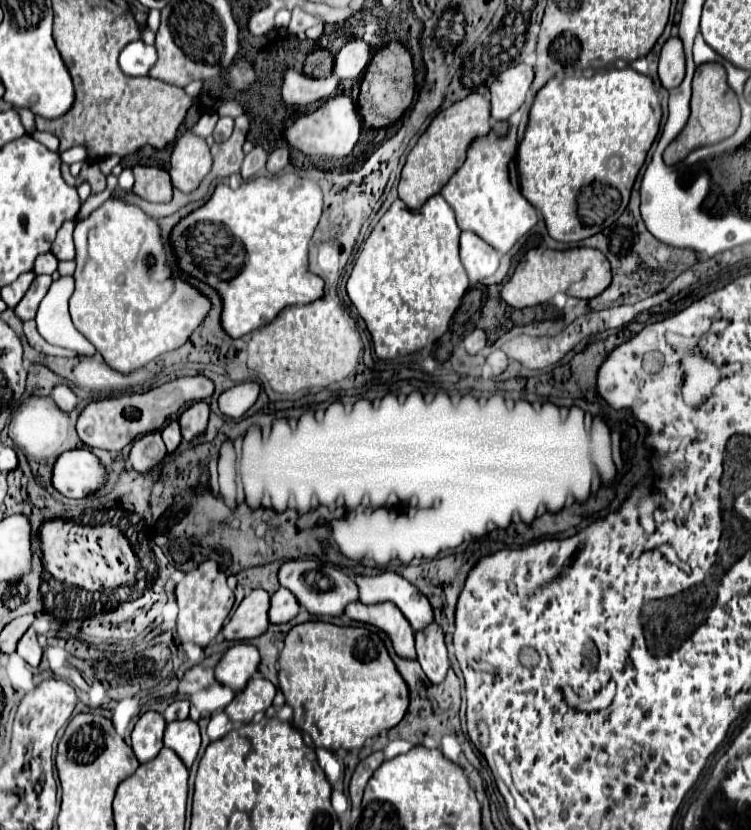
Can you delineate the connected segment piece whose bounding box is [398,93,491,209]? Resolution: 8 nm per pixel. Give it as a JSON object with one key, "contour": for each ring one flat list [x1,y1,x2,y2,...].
{"contour":[[470,93,466,99,456,101,432,119,432,123,420,135,414,149,408,153,398,185,398,195,410,209,422,207,432,195,442,191,446,181,464,163,466,151,472,145,472,141,490,133,490,114,490,98,480,93]]}

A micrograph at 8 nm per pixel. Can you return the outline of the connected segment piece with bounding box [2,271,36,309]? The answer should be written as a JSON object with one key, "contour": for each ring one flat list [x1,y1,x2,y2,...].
{"contour":[[30,271,30,273,20,275,12,285,6,285,6,287,2,289,2,299,4,299,4,303,14,309,14,307,20,303,20,299,24,297,24,293,28,291,28,287,32,285,34,277,36,277,36,273]]}

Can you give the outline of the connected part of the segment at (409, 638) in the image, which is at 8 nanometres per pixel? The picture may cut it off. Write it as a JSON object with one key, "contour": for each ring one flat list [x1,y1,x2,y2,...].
{"contour":[[360,601,348,605,344,609,344,615,348,615,352,621,372,623,378,629,386,631,392,639,392,645,396,653,404,659,416,659,414,651,414,629,402,615,402,611,396,605,390,603,378,603,378,605,362,605]]}

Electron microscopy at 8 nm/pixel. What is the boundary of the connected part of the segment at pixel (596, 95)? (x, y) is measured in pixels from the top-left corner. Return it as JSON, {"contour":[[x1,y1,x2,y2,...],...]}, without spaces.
{"contour":[[632,67,592,77,554,77,538,91,524,139,518,147,518,173,522,195,540,209,552,239,578,243,610,227,624,213,632,185,658,135,660,119,662,109,652,79]]}

